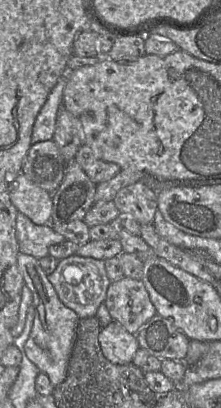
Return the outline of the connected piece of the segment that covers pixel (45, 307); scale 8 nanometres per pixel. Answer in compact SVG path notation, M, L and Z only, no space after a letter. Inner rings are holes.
M19 252L17 264L23 276L24 284L32 292L32 305L36 308L32 330L25 343L25 352L28 359L38 367L40 372L45 373L52 385L56 387L66 378L80 318L75 311L66 307L59 299L38 259Z

